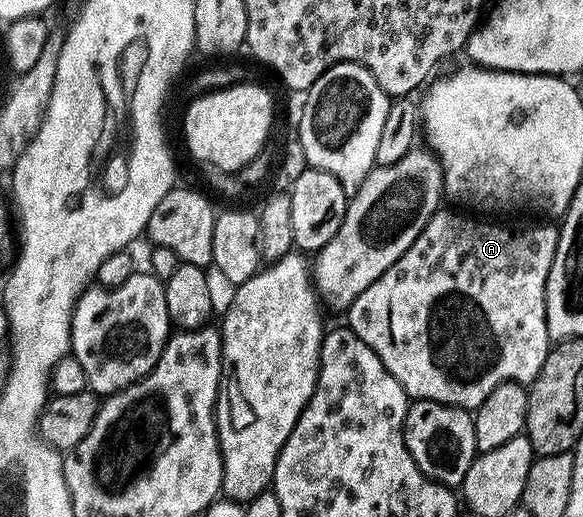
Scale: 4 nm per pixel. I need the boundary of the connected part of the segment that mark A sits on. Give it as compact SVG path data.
M439 210L424 226L424 230L400 254L400 258L364 294L360 294L349 305L350 321L348 327L372 349L384 362L384 366L402 384L407 397L414 400L435 400L441 404L451 404L453 408L476 410L501 384L515 383L529 386L534 383L544 366L546 356L552 347L552 337L546 325L546 283L556 258L558 245L558 228L550 224L534 224L531 228L509 228L506 224L489 224L486 220L473 220L470 216L461 216L458 212Z

